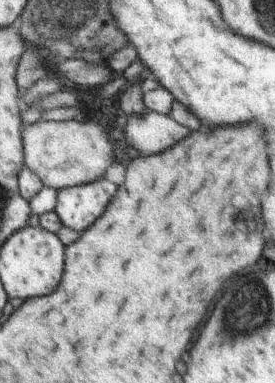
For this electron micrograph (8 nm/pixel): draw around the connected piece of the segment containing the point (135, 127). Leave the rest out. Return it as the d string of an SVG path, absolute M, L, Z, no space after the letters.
M144 109L142 114L128 115L127 123L124 133L122 133L123 140L126 141L130 147L138 149L140 153L162 153L166 149L170 149L172 145L176 145L178 141L182 141L184 137L190 135L190 129L178 125L170 115L163 115Z

